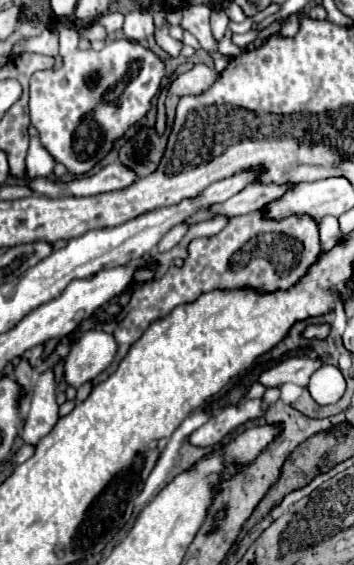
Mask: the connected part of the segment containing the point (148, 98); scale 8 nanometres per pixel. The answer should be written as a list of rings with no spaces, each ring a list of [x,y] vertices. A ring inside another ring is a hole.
[[[70,28],[60,30],[60,68],[38,70],[30,78],[30,122],[38,130],[40,142],[50,152],[56,164],[64,164],[66,170],[78,178],[88,174],[98,162],[102,162],[112,150],[114,144],[124,138],[124,134],[144,122],[154,108],[154,98],[160,94],[162,82],[168,76],[164,60],[152,52],[148,46],[120,38],[110,40],[102,50],[80,50],[76,32]]]

